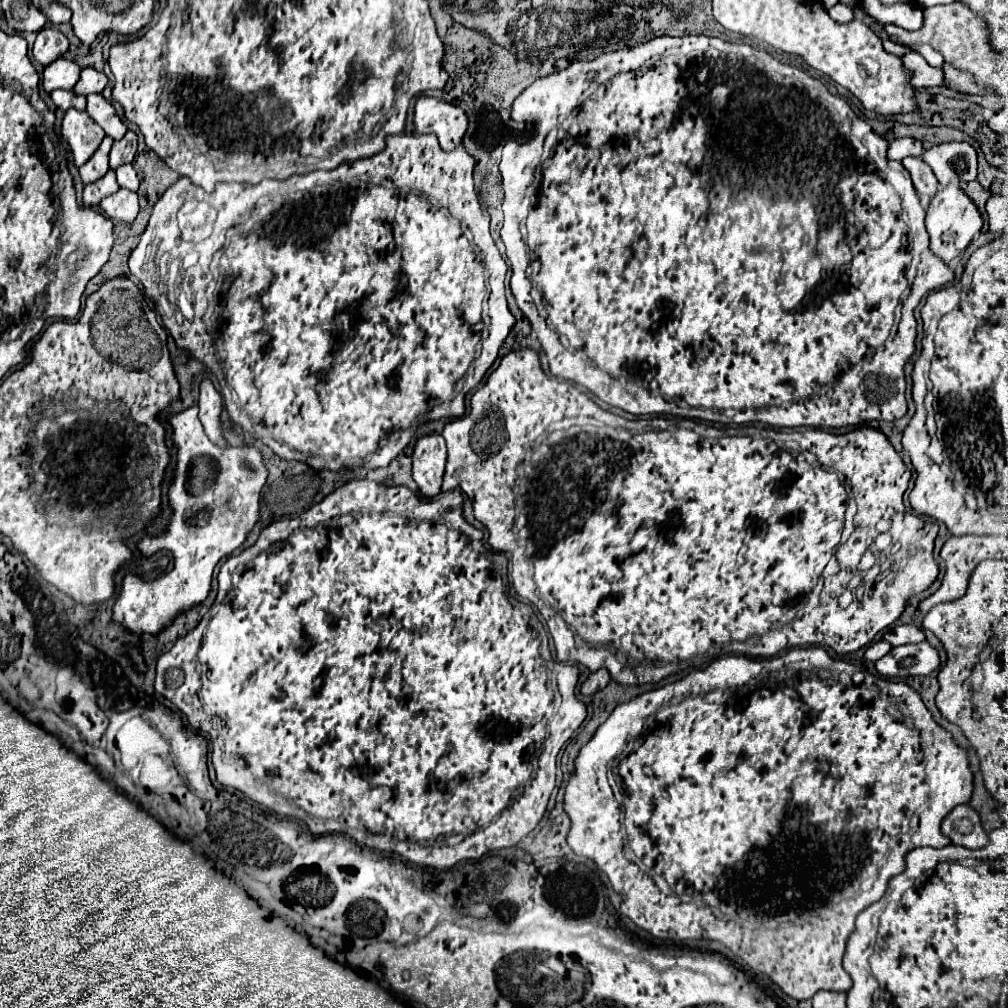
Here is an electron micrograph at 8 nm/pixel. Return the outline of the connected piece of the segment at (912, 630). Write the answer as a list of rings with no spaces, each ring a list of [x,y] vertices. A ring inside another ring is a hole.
[[[902,624],[902,626],[892,626],[886,634],[884,640],[890,642],[892,646],[902,646],[902,644],[914,644],[926,640],[926,634],[922,628],[912,626],[912,624]]]

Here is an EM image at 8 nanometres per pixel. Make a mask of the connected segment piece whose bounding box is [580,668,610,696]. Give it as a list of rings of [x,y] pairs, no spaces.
[[[602,668],[602,670],[596,670],[596,672],[592,672],[592,674],[588,676],[588,680],[586,680],[584,684],[582,684],[580,692],[582,692],[584,696],[590,696],[590,694],[596,694],[598,690],[606,688],[608,680],[610,680],[610,674],[608,674],[608,670],[606,670],[606,668]]]

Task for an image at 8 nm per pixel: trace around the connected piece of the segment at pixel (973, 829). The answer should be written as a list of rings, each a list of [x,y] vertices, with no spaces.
[[[968,804],[956,806],[946,816],[946,820],[942,822],[942,834],[948,836],[952,844],[972,848],[972,850],[984,848],[988,844],[988,834],[982,828],[980,816]]]

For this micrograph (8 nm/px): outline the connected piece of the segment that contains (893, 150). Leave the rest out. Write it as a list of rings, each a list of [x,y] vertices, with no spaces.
[[[898,138],[890,144],[888,150],[888,158],[890,160],[902,160],[906,156],[920,156],[924,152],[922,142],[914,140],[914,138]]]

